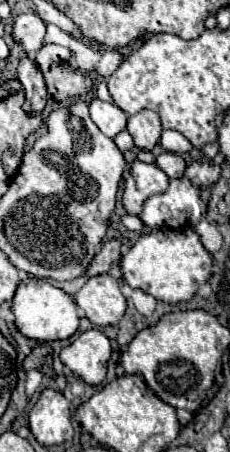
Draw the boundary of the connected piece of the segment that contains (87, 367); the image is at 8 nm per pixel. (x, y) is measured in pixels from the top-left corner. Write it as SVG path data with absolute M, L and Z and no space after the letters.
M88 329L60 353L62 363L90 385L102 385L106 379L106 363L112 355L112 343L100 329Z

